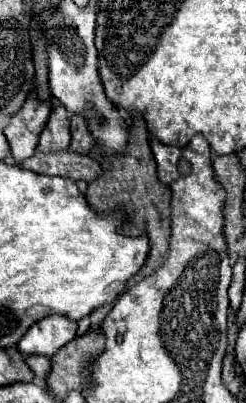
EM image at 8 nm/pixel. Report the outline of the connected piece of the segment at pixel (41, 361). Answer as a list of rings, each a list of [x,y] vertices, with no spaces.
[[[29,356],[27,358],[27,366],[33,370],[35,378],[39,378],[39,380],[45,382],[47,374],[51,370],[51,360],[47,356]]]

